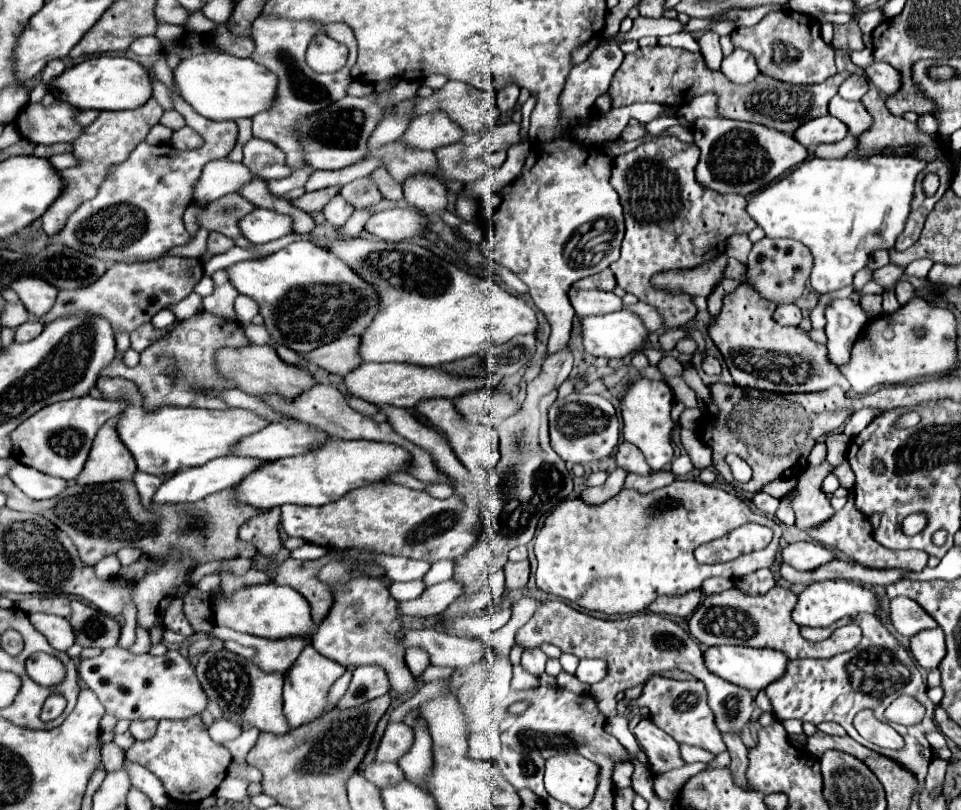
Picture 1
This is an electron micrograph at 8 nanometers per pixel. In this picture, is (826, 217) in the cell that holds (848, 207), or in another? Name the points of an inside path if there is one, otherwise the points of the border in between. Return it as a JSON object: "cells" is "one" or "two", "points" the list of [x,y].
{"cells":"one","points":[[837,214]]}

